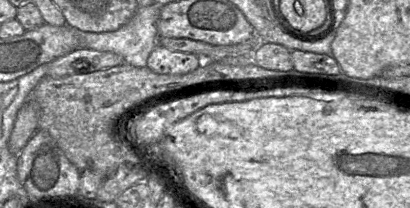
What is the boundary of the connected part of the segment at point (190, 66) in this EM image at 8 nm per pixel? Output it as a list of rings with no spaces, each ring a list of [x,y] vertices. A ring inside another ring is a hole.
[[[157,44],[147,59],[147,67],[157,74],[183,75],[196,70],[202,62],[195,54],[172,51]]]

